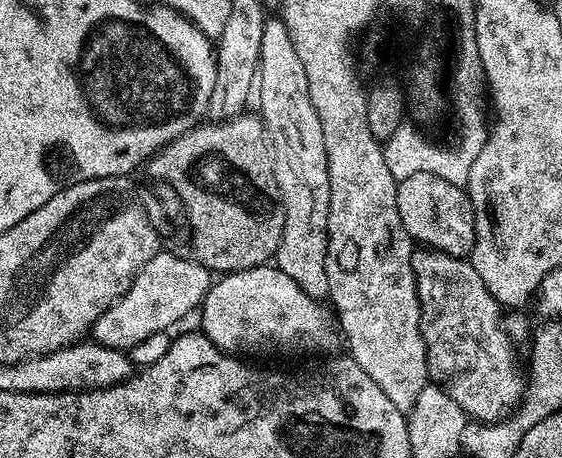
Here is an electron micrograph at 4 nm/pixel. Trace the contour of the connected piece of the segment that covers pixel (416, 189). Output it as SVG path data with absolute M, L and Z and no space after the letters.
M415 172L415 176L398 181L397 203L399 220L414 243L456 258L464 258L472 251L475 245L473 205L462 187L439 180L431 172Z

